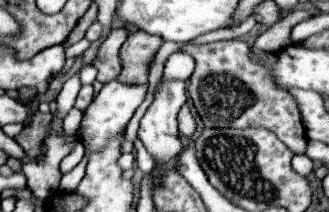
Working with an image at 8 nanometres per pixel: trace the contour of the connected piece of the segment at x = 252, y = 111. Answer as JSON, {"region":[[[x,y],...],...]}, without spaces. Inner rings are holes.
{"region":[[[243,40],[211,42],[211,44],[185,44],[181,52],[195,58],[195,70],[189,78],[187,92],[207,128],[249,128],[261,126],[279,136],[295,154],[307,148],[305,128],[299,116],[295,98],[281,90],[271,78],[269,70],[251,58],[251,46]]]}

